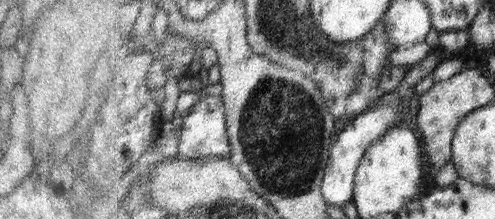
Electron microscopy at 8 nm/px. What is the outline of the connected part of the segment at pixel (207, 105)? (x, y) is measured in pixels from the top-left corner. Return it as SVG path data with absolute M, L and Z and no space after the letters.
M204 96L191 112L184 114L181 124L181 136L178 140L177 157L183 160L193 160L209 157L231 158L231 143L227 135L227 117L225 101L220 97Z

